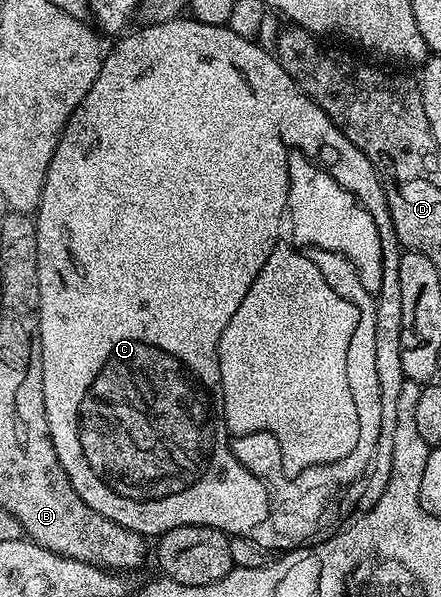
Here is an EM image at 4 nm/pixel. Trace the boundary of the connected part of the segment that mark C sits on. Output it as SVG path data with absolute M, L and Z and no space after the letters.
M176 17L167 19L163 23L152 22L150 25L143 26L147 27L141 28L140 31L132 30L130 32L129 36L131 39L127 43L119 39L106 52L110 55L111 59L104 54L101 73L97 77L97 81L93 81L93 85L89 89L89 93L85 93L81 105L77 105L77 109L73 109L73 113L61 133L61 141L57 141L57 149L53 153L53 161L49 161L49 169L45 173L45 185L39 198L39 206L33 215L37 237L37 278L40 282L39 352L43 358L45 417L49 421L49 433L53 441L53 449L57 449L57 461L61 461L61 469L65 469L65 473L69 477L73 489L77 491L77 497L81 497L81 501L85 501L85 505L89 505L89 509L95 509L97 513L101 513L101 517L109 517L109 521L117 521L117 525L121 525L130 531L135 531L138 535L144 537L150 537L150 535L152 537L158 537L166 533L169 529L177 529L185 525L205 525L206 527L212 527L218 531L225 532L228 537L247 537L258 529L267 520L267 516L271 514L273 495L269 490L268 484L266 487L262 483L264 480L256 475L255 472L249 470L231 452L231 439L229 438L227 422L223 420L223 390L221 389L221 369L219 368L219 342L221 341L221 333L225 329L225 325L229 325L229 320L232 319L233 313L237 313L237 308L241 306L241 301L245 301L245 293L249 293L249 285L253 285L253 281L257 281L257 273L261 273L261 265L265 265L269 253L276 247L277 240L280 238L280 236L278 237L279 226L282 223L284 226L285 212L287 211L287 156L292 151L302 151L311 162L320 164L323 170L329 172L334 177L337 185L341 185L349 193L353 193L353 197L369 213L369 217L373 217L373 225L377 225L377 233L381 237L381 269L383 272L381 273L381 289L379 290L379 294L374 296L377 373L373 381L379 387L379 398L381 399L381 429L379 430L379 437L387 445L391 444L393 437L397 433L397 397L401 397L403 384L408 382L405 377L405 369L401 369L401 281L399 280L399 256L401 254L401 248L399 246L399 238L393 229L393 217L389 213L387 194L383 188L381 172L369 162L365 157L365 153L361 153L361 149L357 149L357 145L353 145L353 141L349 141L349 137L345 137L345 133L341 133L341 129L337 129L337 125L323 112L319 104L315 100L310 99L292 81L289 73L285 73L285 69L279 63L278 58L270 50L259 46L254 38L246 39L243 36L239 36L237 33L231 31L228 26L218 27L217 25L205 25L201 21L190 17Z

